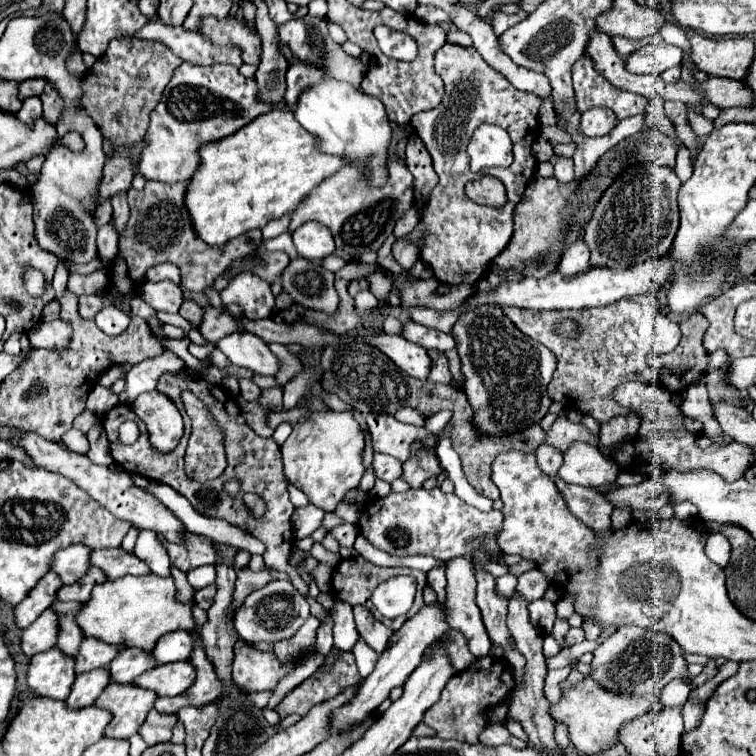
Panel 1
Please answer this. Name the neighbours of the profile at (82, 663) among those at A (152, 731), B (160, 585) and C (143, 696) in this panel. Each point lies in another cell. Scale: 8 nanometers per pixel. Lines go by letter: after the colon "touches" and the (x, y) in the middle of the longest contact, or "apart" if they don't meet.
A: apart
B: touches (102, 641)
C: apart

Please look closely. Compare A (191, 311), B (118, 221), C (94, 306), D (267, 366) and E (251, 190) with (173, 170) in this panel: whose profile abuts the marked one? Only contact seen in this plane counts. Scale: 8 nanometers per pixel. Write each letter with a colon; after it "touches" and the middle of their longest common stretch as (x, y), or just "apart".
A: apart
B: apart
C: touches (166, 182)
D: apart
E: touches (222, 138)

